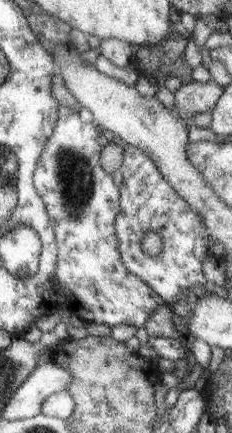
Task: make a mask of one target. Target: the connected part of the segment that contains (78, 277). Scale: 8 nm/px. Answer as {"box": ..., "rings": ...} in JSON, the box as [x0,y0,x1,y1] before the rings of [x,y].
{"box":[33,104,166,329],"rings":[[[59,104],[60,117],[54,127],[53,135],[47,140],[41,152],[33,183],[46,205],[50,224],[54,227],[56,235],[57,282],[64,290],[65,299],[68,300],[70,313],[76,315],[85,323],[114,326],[134,326],[140,329],[152,312],[166,304],[162,298],[150,289],[150,286],[132,274],[121,259],[118,237],[115,231],[115,218],[119,211],[120,187],[108,173],[100,166],[99,158],[103,149],[98,142],[99,130],[92,123],[83,123],[78,120],[77,113]]]}

